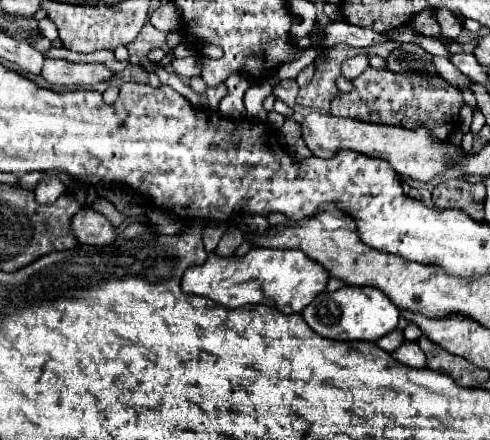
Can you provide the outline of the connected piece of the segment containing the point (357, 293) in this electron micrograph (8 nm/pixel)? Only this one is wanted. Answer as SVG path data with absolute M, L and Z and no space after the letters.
M344 285L334 293L320 293L302 311L306 323L322 337L340 341L372 341L376 343L384 335L392 333L398 325L400 311L394 303L380 291L372 287L350 287Z

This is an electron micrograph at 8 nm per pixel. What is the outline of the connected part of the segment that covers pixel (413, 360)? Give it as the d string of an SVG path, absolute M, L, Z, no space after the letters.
M404 341L404 343L392 353L392 357L398 359L400 363L408 365L408 367L418 367L418 369L426 367L426 357L424 357L424 353L420 351L420 347L418 347L416 341Z

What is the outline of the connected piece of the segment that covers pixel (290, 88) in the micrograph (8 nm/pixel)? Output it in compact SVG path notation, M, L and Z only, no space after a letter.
M286 79L286 81L280 81L276 87L274 87L274 97L282 99L288 107L294 107L294 99L298 95L298 87L294 83L294 79Z

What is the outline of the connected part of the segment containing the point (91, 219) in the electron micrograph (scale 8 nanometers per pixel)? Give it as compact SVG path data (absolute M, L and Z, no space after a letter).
M80 209L70 219L70 231L84 245L110 245L116 239L116 227L94 209Z

